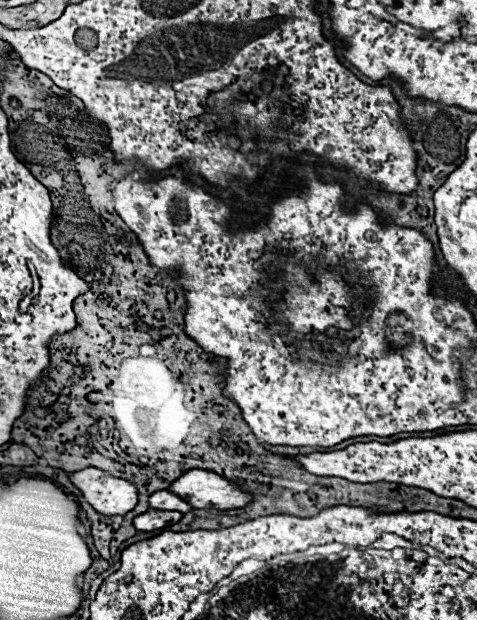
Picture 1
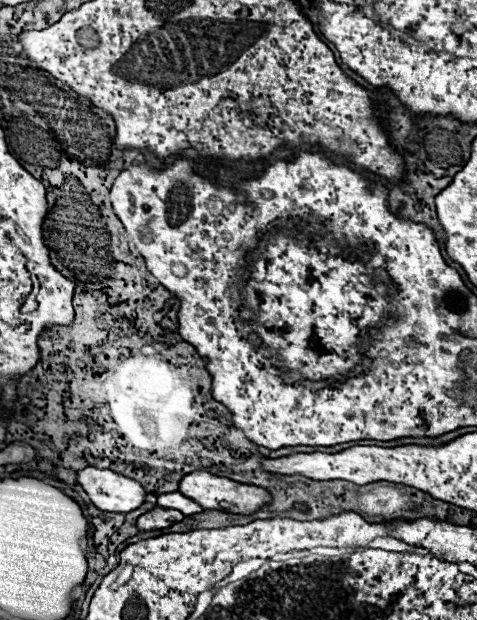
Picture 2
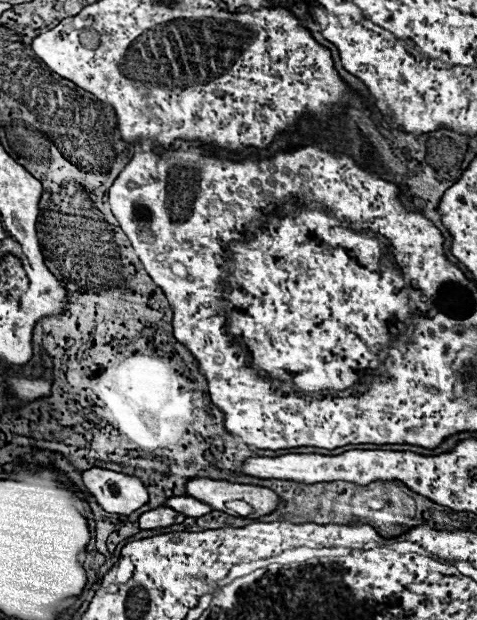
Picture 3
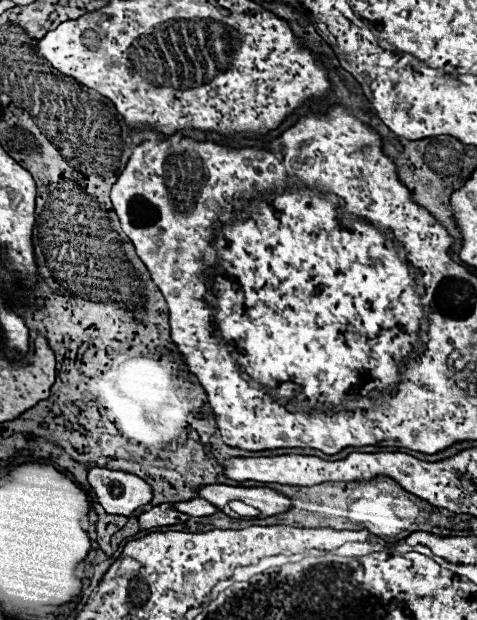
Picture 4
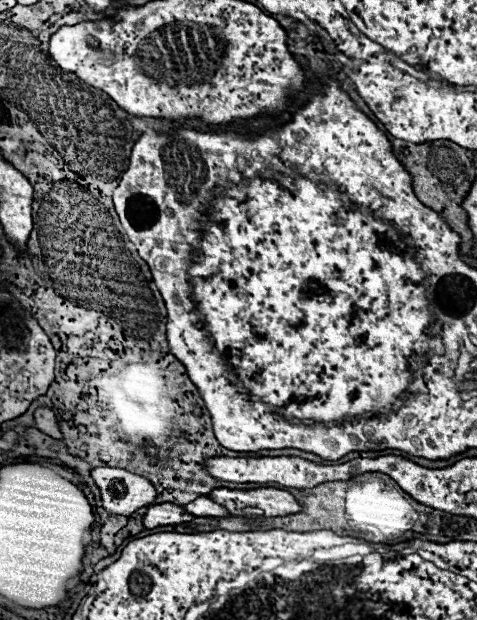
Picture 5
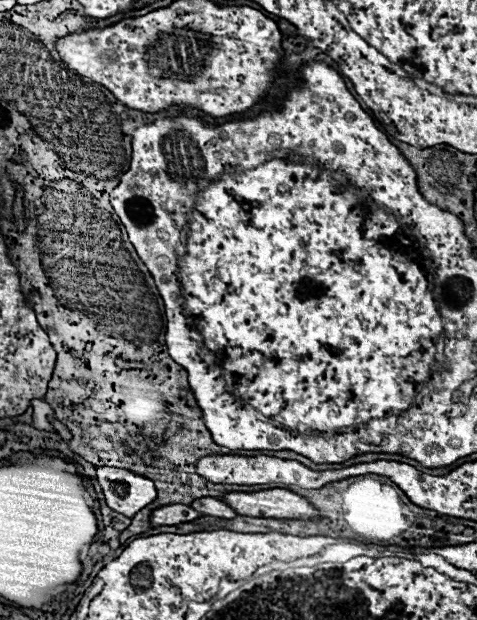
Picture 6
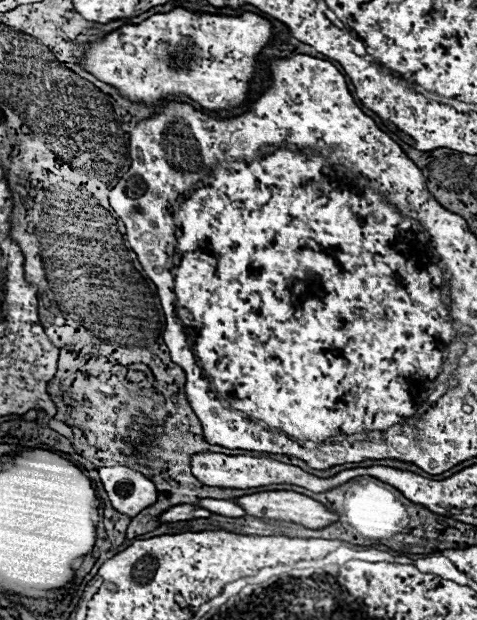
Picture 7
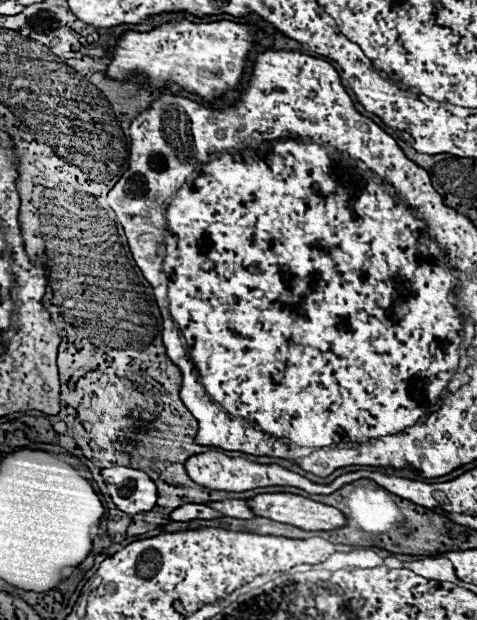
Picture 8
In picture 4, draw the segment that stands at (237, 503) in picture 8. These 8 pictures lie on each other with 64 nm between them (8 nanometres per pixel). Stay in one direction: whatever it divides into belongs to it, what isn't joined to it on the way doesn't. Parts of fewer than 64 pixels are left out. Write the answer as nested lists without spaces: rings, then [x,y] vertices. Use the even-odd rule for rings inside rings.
[[[194,498],[188,502],[176,502],[174,506],[176,506],[176,510],[182,510],[188,516],[212,516],[212,514],[220,512],[216,506],[212,506],[204,498]]]

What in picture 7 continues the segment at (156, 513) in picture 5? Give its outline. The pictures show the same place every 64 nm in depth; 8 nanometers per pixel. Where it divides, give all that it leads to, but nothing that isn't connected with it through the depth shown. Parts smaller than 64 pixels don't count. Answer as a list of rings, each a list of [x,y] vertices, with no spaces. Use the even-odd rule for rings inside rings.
[[[178,504],[160,516],[162,522],[182,522],[182,520],[194,520],[194,518],[210,518],[210,512],[202,510],[198,504]]]

